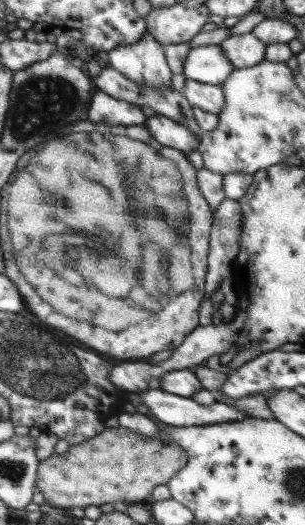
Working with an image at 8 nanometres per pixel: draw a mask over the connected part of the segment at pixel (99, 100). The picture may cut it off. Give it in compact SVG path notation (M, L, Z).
M97 91L88 111L88 120L110 126L139 126L148 122L148 112L128 101Z

